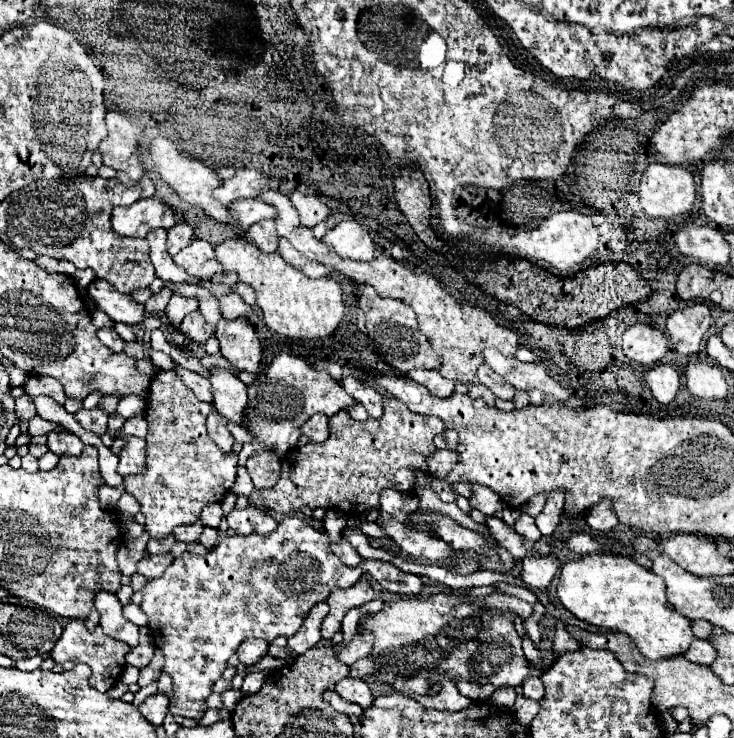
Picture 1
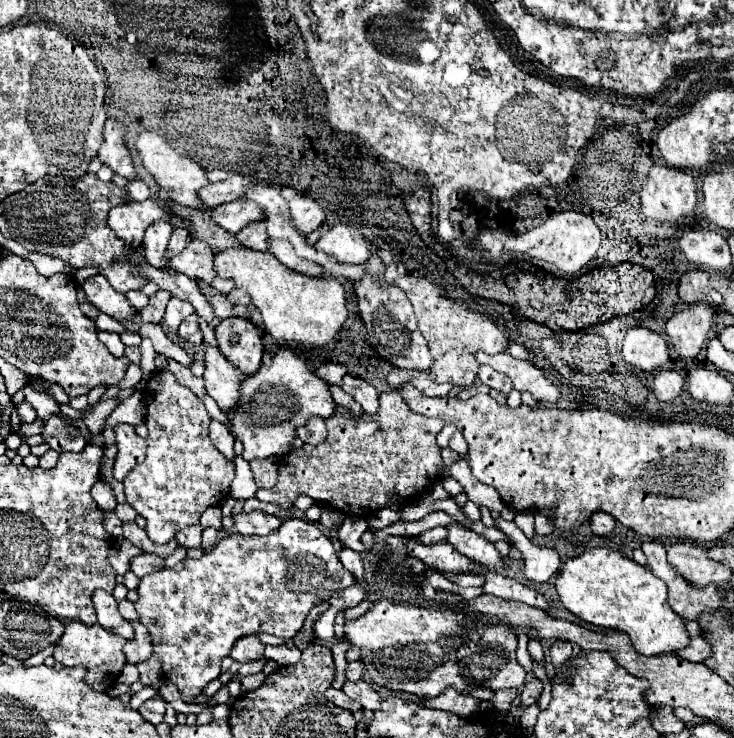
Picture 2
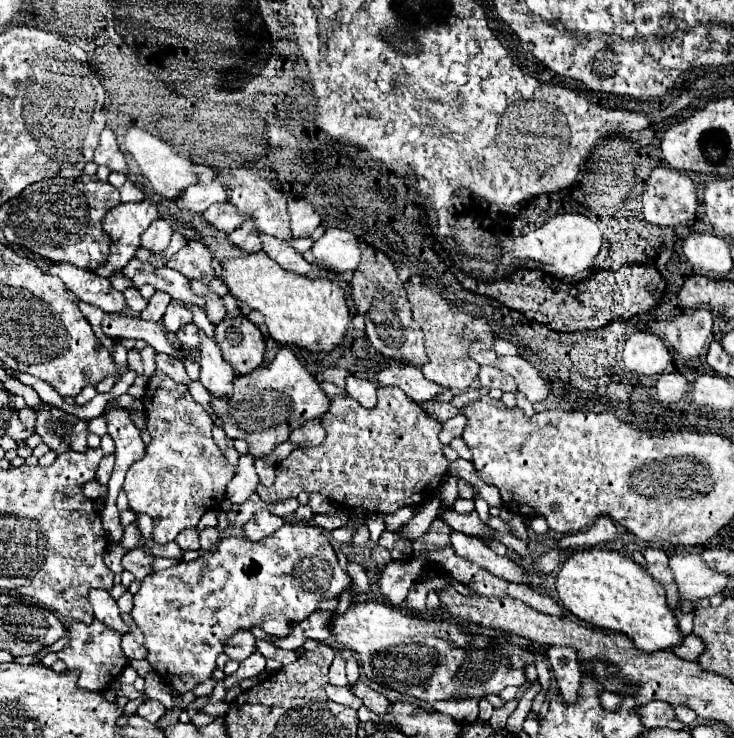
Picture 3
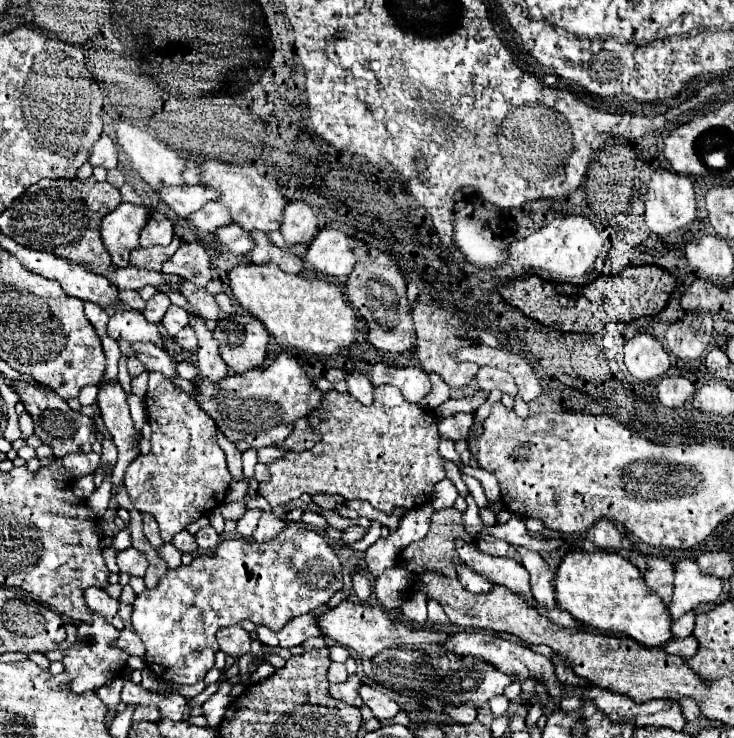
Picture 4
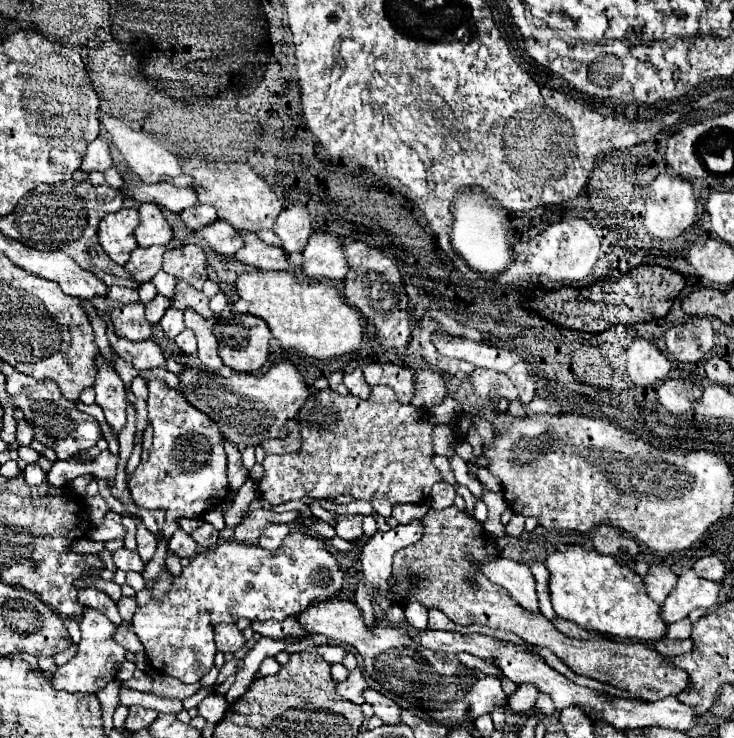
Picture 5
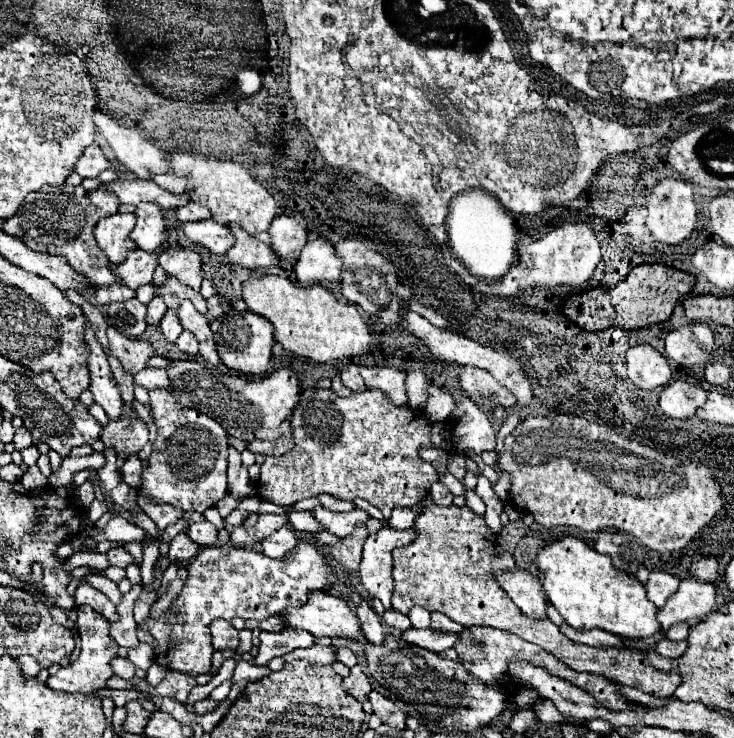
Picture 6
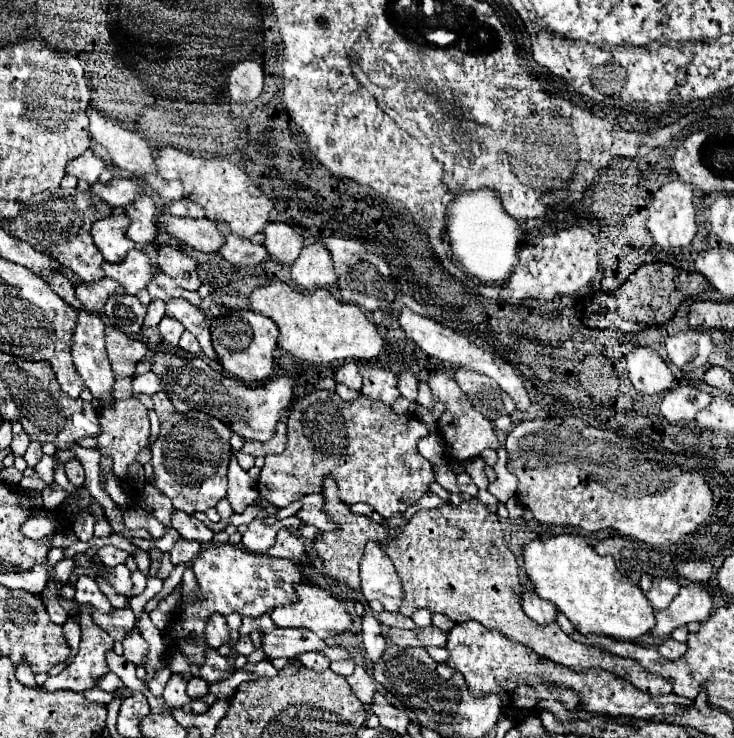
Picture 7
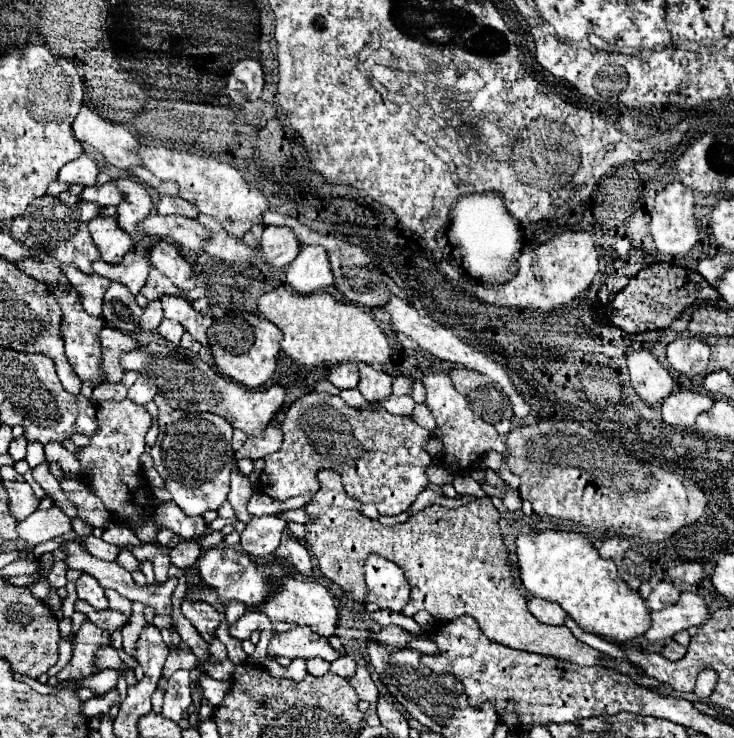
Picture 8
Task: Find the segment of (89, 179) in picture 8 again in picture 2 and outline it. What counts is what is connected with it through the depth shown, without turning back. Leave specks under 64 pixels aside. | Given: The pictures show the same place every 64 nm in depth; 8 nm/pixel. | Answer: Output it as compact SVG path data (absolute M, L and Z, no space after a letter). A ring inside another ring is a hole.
M106 120L106 132L104 142L98 150L98 156L104 164L108 164L116 174L136 180L134 162L130 156L130 150L126 146L126 126L120 120Z

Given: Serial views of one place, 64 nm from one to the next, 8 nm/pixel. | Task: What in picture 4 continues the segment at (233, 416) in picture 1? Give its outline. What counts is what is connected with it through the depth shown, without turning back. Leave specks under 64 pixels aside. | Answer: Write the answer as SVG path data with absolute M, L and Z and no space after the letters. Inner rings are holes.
M190 316L190 326L198 334L198 370L200 378L208 378L212 382L220 382L228 376L228 366L218 354L218 344L212 332L206 328L202 318Z

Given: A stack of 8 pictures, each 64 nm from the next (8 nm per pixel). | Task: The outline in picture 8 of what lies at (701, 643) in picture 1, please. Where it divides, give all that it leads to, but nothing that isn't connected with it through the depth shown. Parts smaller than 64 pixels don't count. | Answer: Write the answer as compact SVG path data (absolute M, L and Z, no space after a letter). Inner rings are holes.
M674 640L666 642L666 646L662 648L662 656L668 660L680 660L680 658L684 658L684 654L686 654L686 646L680 646Z

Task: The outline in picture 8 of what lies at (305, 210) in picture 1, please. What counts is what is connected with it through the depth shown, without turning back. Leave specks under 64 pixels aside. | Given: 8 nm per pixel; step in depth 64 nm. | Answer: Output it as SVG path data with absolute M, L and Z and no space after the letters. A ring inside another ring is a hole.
M266 226L262 232L260 252L268 264L284 268L298 256L300 242L296 234L286 226Z

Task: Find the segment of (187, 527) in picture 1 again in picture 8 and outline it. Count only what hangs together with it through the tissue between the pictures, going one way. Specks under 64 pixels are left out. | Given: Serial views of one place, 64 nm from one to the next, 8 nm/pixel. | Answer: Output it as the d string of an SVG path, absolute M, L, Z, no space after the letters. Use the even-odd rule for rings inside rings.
M180 540L170 552L172 564L180 570L192 568L198 556L200 556L200 540Z

